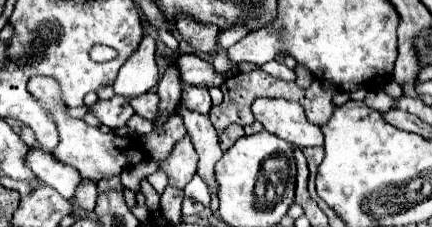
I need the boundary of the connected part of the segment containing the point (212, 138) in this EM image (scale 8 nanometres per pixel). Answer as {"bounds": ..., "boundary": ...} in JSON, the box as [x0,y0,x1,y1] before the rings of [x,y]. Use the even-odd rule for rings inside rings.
{"bounds":[178,104,222,192],"boundary":[[[178,104],[178,114],[184,118],[184,126],[188,128],[188,136],[200,156],[198,174],[208,184],[210,190],[216,192],[214,180],[214,164],[222,158],[222,150],[218,144],[218,134],[206,114],[188,110],[184,104]]]}

